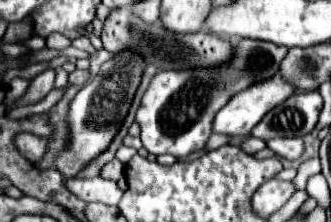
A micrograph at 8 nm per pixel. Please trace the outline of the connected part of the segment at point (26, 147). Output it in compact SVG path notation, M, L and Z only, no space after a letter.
M30 133L16 135L16 147L32 163L36 163L36 161L42 159L42 155L46 151L46 143L48 141L44 137L36 137L36 135L30 135Z

